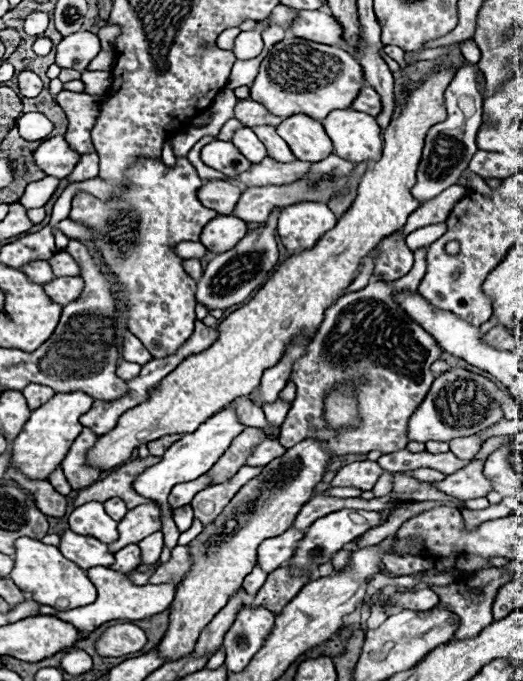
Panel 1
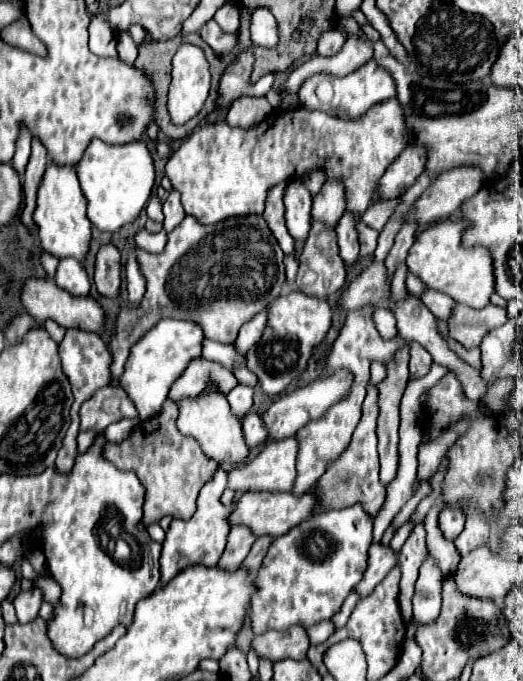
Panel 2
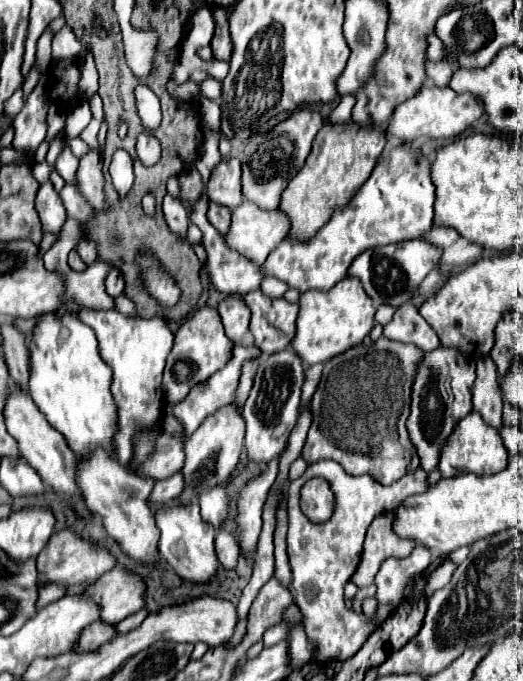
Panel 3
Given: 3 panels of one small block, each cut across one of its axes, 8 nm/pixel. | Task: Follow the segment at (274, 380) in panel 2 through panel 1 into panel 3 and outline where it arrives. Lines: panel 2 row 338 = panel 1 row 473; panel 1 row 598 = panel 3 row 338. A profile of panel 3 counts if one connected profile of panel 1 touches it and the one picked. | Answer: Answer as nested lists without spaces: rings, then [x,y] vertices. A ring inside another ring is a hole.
[[[202,306],[194,314],[190,314],[174,334],[174,346],[168,356],[168,364],[164,370],[164,384],[162,384],[166,400],[170,404],[184,400],[194,384],[208,380],[216,370],[220,370],[230,360],[232,346],[234,344],[224,334],[224,326],[214,308]]]

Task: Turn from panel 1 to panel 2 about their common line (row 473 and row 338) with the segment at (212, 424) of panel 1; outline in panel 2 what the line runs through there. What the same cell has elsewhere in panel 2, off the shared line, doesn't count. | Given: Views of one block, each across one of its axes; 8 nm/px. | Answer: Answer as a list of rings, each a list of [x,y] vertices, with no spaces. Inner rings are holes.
[[[164,318],[150,332],[146,332],[140,342],[132,346],[120,386],[126,390],[128,398],[134,402],[140,414],[140,420],[148,420],[160,412],[160,406],[166,400],[170,386],[184,374],[184,370],[192,360],[202,358],[200,346],[204,338],[206,338],[204,332],[200,330],[200,326],[194,326],[194,322]]]

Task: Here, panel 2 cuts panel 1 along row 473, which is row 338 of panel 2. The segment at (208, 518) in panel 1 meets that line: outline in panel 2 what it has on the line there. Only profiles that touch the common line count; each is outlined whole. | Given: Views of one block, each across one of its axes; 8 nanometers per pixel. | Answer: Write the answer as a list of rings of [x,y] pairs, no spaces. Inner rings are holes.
[[[268,308],[262,310],[260,314],[256,314],[256,318],[252,318],[250,322],[246,322],[240,328],[240,334],[236,338],[236,350],[238,352],[248,352],[256,342],[260,342],[260,334],[264,334],[264,326],[268,324]]]

